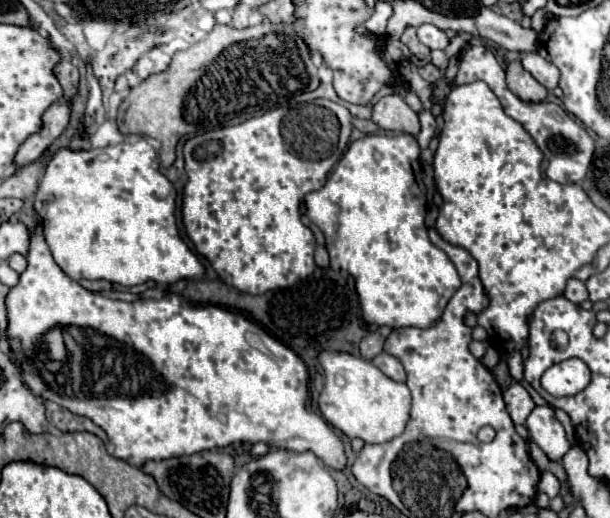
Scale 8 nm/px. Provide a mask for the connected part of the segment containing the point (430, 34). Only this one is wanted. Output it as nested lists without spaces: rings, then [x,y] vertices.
[[[429,23],[417,27],[417,37],[429,49],[445,49],[445,45],[449,43],[447,35],[441,29],[437,29],[435,25],[429,25]]]

